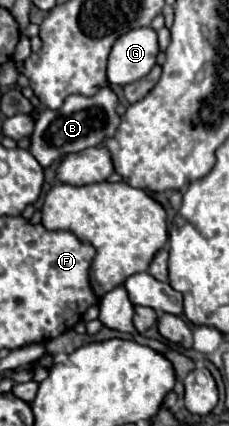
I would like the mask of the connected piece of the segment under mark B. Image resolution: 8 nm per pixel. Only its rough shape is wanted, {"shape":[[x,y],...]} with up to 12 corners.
{"shape":[[110,85],[38,115],[28,151],[48,169],[120,125]]}

